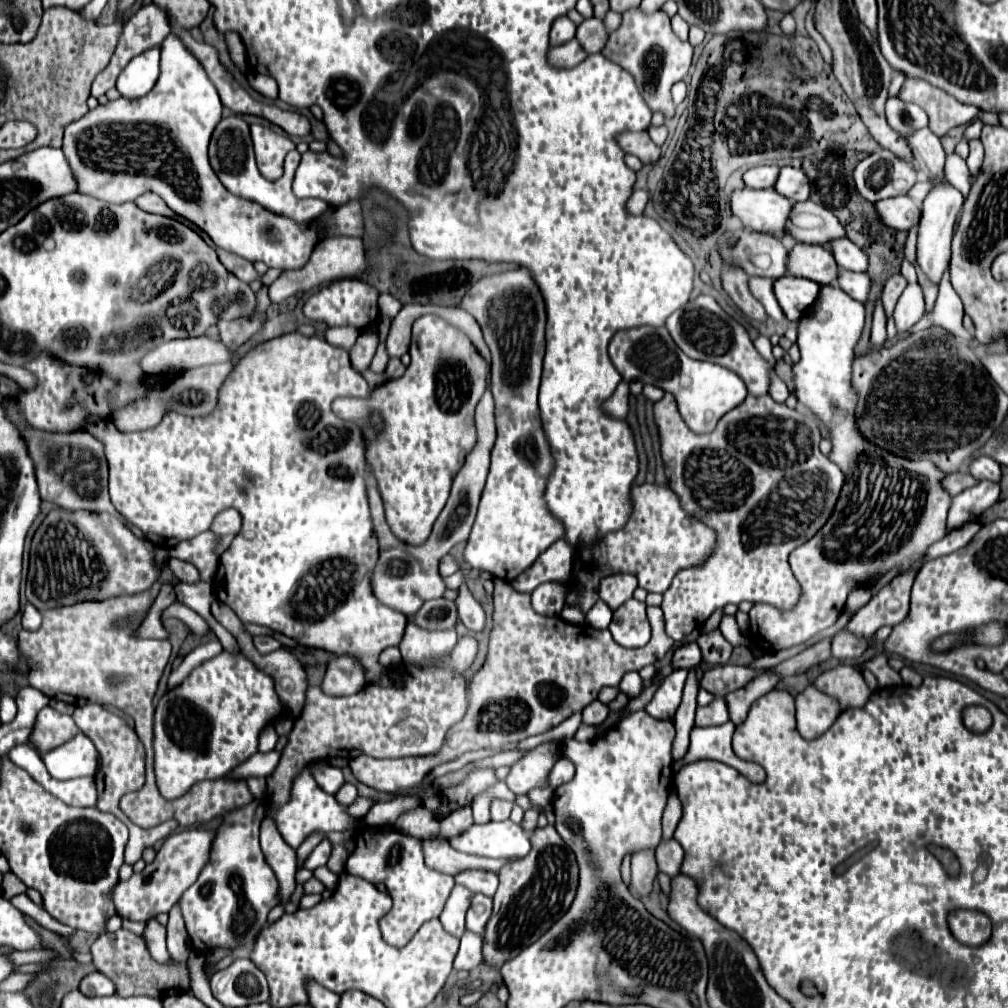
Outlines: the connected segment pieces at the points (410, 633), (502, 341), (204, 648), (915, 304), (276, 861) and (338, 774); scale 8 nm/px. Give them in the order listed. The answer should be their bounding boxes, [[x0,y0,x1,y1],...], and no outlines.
[[399,622,457,664],[461,268,563,582],[169,640,223,688],[893,284,925,336],[261,818,297,904],[313,764,345,794]]

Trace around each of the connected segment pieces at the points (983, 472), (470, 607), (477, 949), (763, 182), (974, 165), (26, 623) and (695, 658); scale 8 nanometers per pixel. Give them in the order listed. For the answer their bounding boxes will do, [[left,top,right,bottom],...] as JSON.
[[971,456,1001,482],[457,586,485,632],[455,932,483,970],[743,166,779,188],[967,138,983,176],[23,602,41,630],[673,642,703,670]]

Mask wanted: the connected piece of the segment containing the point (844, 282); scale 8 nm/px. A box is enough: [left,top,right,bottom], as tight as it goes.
[839,270,871,304]

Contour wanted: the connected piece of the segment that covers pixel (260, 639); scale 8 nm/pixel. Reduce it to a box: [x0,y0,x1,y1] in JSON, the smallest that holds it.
[253,636,281,654]

